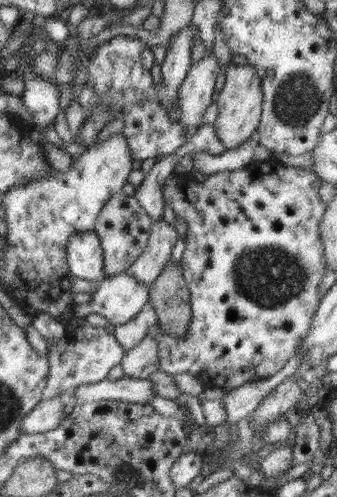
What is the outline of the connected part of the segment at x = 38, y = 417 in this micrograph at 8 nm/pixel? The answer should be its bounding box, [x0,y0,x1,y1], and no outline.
[21,396,65,435]

